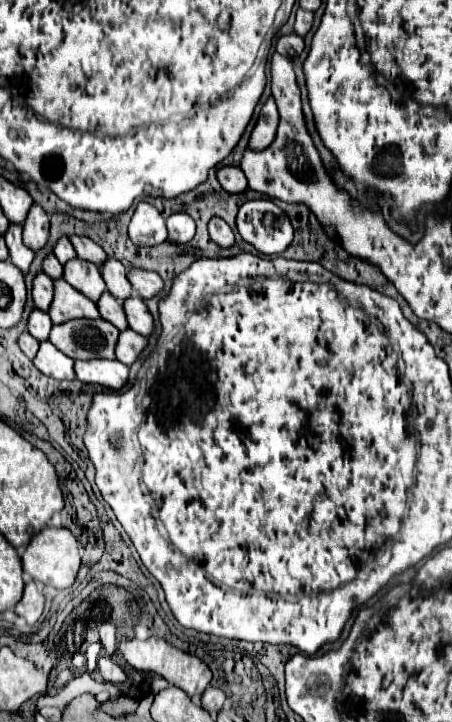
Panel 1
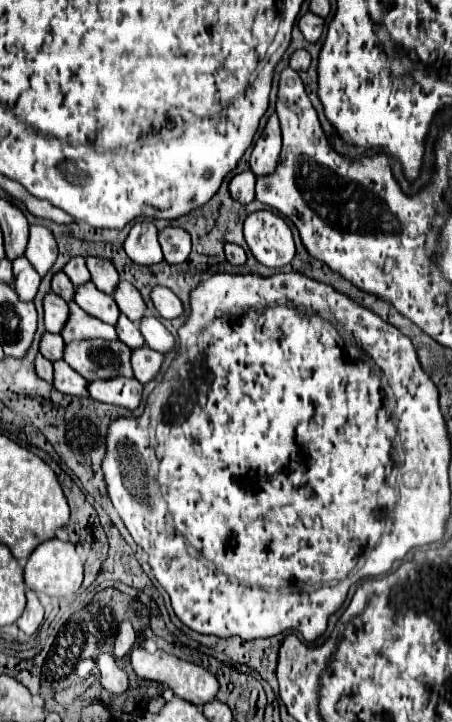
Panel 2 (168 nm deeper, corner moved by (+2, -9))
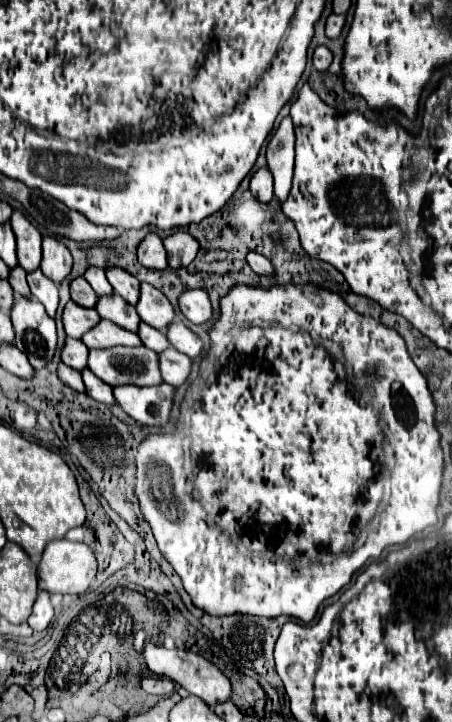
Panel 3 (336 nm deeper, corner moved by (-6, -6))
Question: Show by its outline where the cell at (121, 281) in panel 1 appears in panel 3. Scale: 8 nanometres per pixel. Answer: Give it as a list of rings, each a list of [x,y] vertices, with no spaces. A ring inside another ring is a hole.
[[[142,284],[136,310],[146,324],[158,330],[168,328],[176,318],[176,312],[170,300],[160,290],[156,290],[152,284]]]

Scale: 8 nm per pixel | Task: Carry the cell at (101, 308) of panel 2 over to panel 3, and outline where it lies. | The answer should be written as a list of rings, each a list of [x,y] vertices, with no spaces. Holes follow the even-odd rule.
[[[118,294],[116,296],[102,296],[96,304],[96,310],[100,312],[102,318],[112,320],[120,328],[126,328],[130,332],[138,332],[140,326],[140,316],[132,304],[126,304]]]

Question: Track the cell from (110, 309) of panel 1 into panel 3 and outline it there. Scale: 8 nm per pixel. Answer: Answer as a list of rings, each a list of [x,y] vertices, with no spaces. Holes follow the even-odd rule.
[[[144,322],[140,324],[138,336],[140,336],[140,340],[144,342],[146,348],[150,348],[150,350],[154,350],[154,352],[158,352],[158,354],[164,352],[164,350],[170,346],[170,342],[168,342],[168,338],[166,338],[164,332],[160,332],[160,330],[144,324]]]

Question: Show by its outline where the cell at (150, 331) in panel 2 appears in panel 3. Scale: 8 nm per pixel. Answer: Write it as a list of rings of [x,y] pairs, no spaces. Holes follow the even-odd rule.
[[[182,322],[170,324],[168,330],[166,330],[166,336],[168,336],[170,344],[172,344],[176,350],[188,354],[190,358],[200,356],[202,346],[204,346],[202,340],[200,340],[200,336],[196,336],[196,334],[194,334],[190,328],[186,328]]]

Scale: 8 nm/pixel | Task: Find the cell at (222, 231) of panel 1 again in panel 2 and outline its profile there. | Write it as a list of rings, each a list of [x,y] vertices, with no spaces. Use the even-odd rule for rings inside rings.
[[[224,243],[224,255],[226,255],[228,263],[232,263],[232,265],[242,265],[246,261],[244,249],[234,243]]]

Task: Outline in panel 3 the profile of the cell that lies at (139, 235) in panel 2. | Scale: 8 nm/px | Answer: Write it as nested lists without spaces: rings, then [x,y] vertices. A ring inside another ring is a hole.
[[[150,232],[142,244],[138,246],[138,262],[144,266],[144,268],[150,268],[150,270],[164,270],[168,264],[166,264],[166,252],[164,252],[164,244],[162,244],[162,238],[154,232]]]

